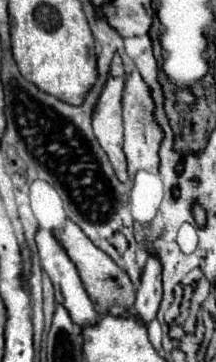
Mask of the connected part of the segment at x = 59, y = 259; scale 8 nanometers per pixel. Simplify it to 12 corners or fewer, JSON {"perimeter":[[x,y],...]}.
{"perimeter":[[37,231],[41,265],[57,303],[79,327],[97,311],[59,241]]}

